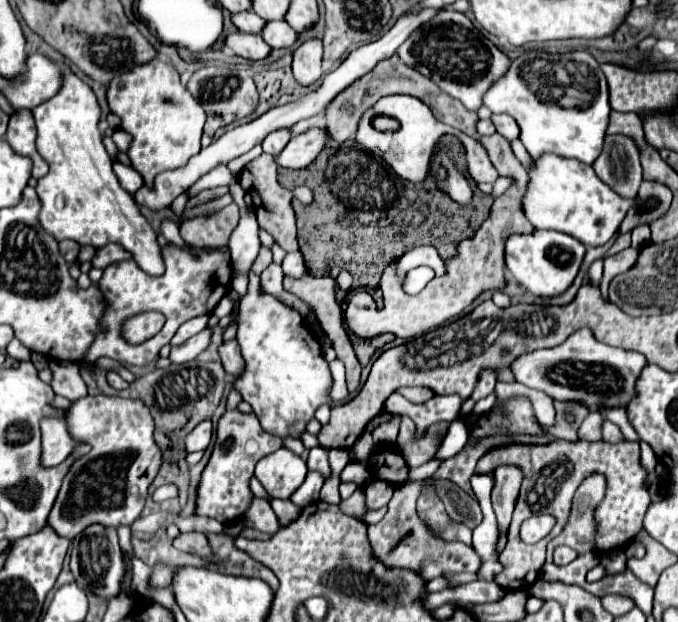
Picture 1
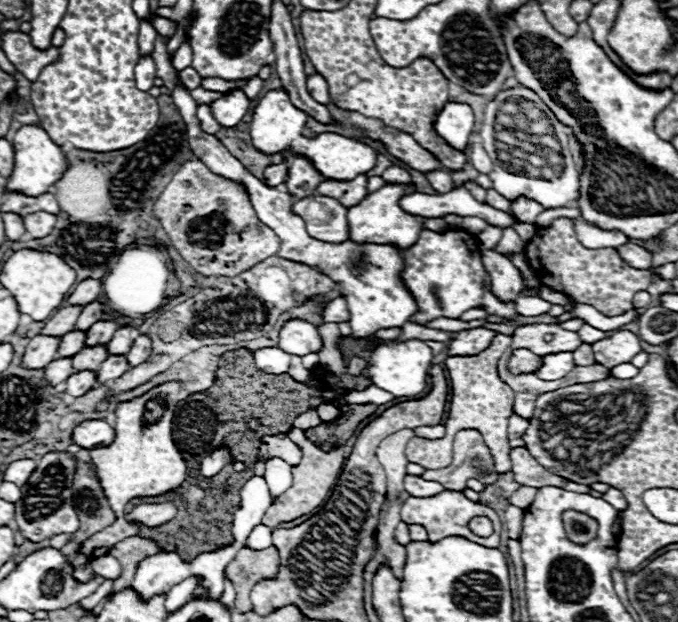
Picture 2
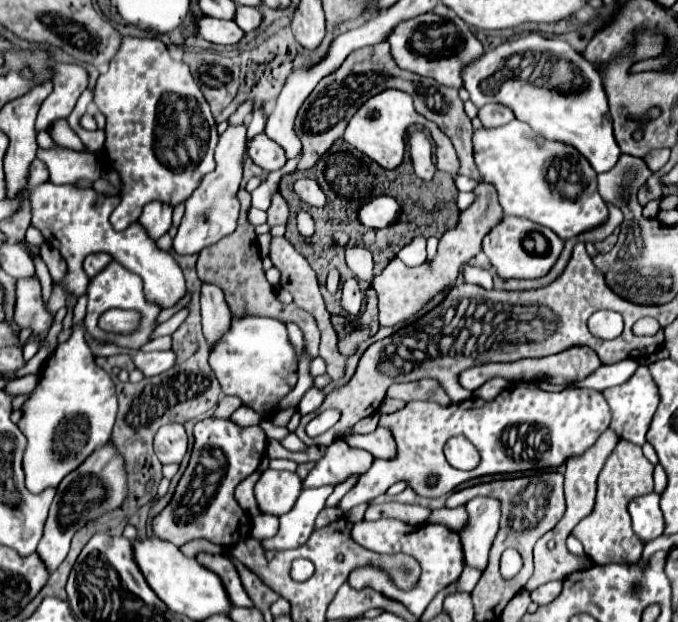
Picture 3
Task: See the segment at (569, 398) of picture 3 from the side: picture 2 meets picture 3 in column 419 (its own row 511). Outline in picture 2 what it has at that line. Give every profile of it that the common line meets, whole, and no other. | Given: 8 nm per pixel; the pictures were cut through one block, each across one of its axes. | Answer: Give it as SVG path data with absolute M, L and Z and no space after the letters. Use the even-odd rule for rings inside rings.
M444 490L442 494L436 494L436 496L428 496L428 498L416 498L416 496L410 496L404 504L402 504L402 520L408 522L408 524L422 524L426 530L428 530L428 540L430 542L438 542L446 536L462 536L462 538L468 538L472 542L478 542L482 546L488 546L488 548L498 548L500 544L500 530L502 530L502 522L498 518L498 514L480 504L480 502L472 502L468 500L462 492L452 492L452 490ZM476 516L486 516L492 526L494 526L494 532L492 536L488 538L482 538L482 536L476 536L470 528L468 528L468 522Z

